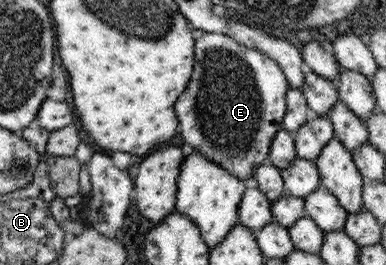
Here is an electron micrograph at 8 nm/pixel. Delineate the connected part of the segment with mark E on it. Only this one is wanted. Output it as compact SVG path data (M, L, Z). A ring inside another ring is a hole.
M203 32L193 45L193 68L187 83L187 93L179 95L175 103L175 113L179 121L179 135L185 146L201 153L205 159L217 163L221 169L229 171L237 179L251 184L253 169L266 162L272 137L282 127L281 119L285 113L285 97L288 89L283 73L277 63L267 55L243 47L237 41L221 33Z

